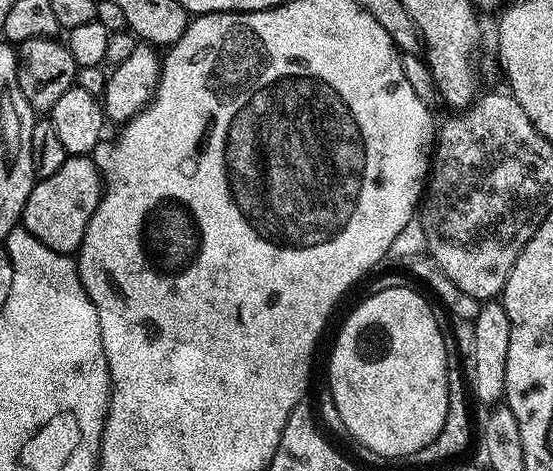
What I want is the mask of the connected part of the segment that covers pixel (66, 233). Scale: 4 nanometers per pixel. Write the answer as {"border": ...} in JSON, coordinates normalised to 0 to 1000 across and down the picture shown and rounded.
{"border":[[[165,329],[125,331],[112,344],[112,352],[105,352],[105,361],[98,361],[98,369],[90,369],[90,378],[71,378],[58,393],[54,420],[47,420],[40,461],[42,490],[56,497],[58,507],[81,518],[90,531],[118,539],[136,537],[156,497],[156,480],[163,471],[170,446],[177,446],[183,414],[184,359],[175,352],[172,338]]]}

